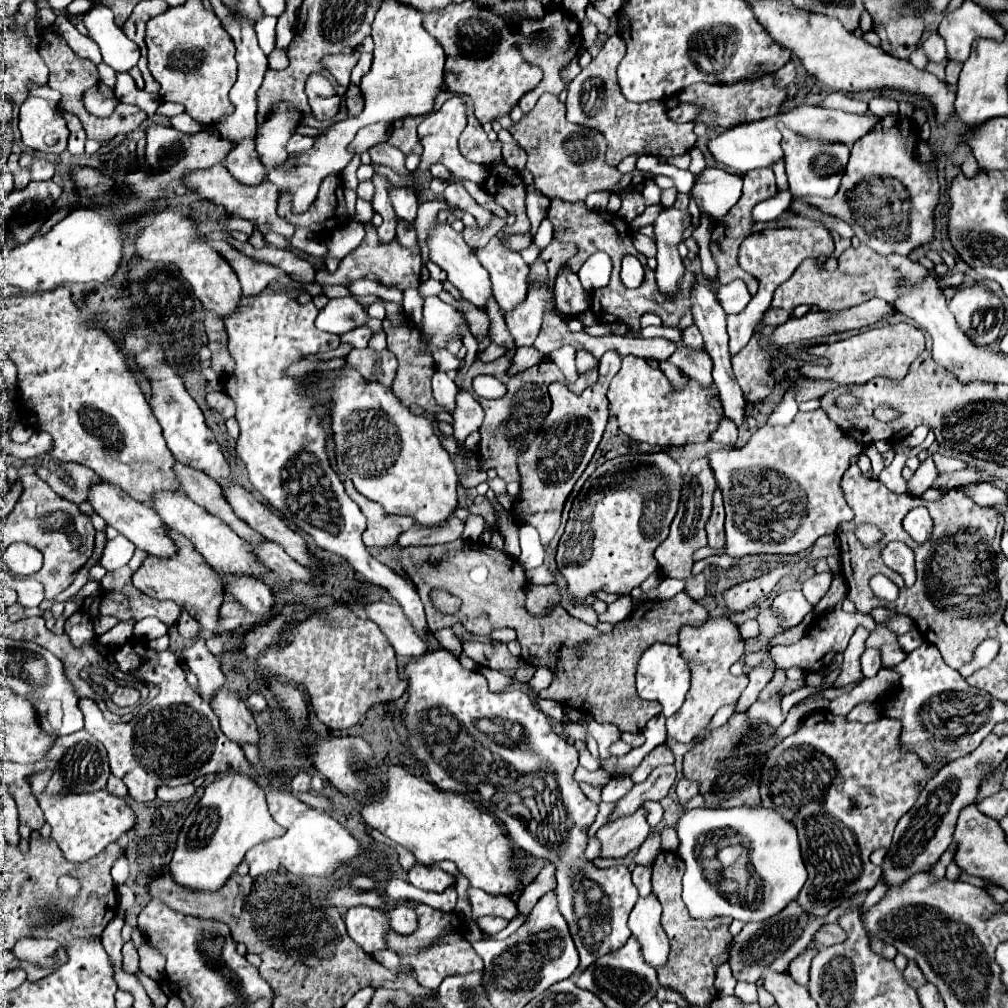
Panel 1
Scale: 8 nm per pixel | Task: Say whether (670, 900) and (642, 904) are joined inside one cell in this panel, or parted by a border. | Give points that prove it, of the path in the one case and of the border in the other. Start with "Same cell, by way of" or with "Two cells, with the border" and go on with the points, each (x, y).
Two cells, with the border (652, 893), (661, 903), (662, 916), (660, 917), (660, 925), (667, 933), (670, 943), (668, 962), (657, 971)

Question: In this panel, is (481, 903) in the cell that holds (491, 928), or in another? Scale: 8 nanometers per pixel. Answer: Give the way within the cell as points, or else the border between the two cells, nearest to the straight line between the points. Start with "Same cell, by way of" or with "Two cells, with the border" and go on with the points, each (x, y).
Two cells, with the border (476, 921), (479, 918), (482, 918), (483, 916), (498, 916), (499, 918), (504, 918), (506, 921), (508, 921)

